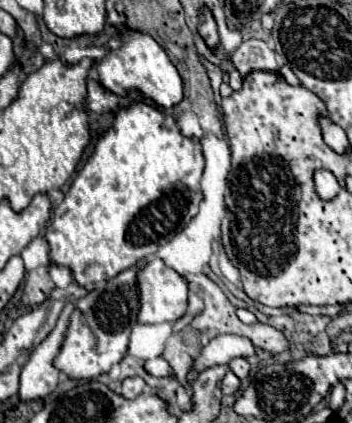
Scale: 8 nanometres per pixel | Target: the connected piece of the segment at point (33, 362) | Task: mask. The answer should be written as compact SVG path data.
M67 303L63 307L55 329L31 353L31 359L25 363L25 367L21 371L21 385L19 385L19 399L23 403L35 401L35 399L45 399L57 387L59 371L53 367L53 359L59 353L59 347L63 343L63 335L69 325L69 317L71 317L73 309L75 309L73 303Z

